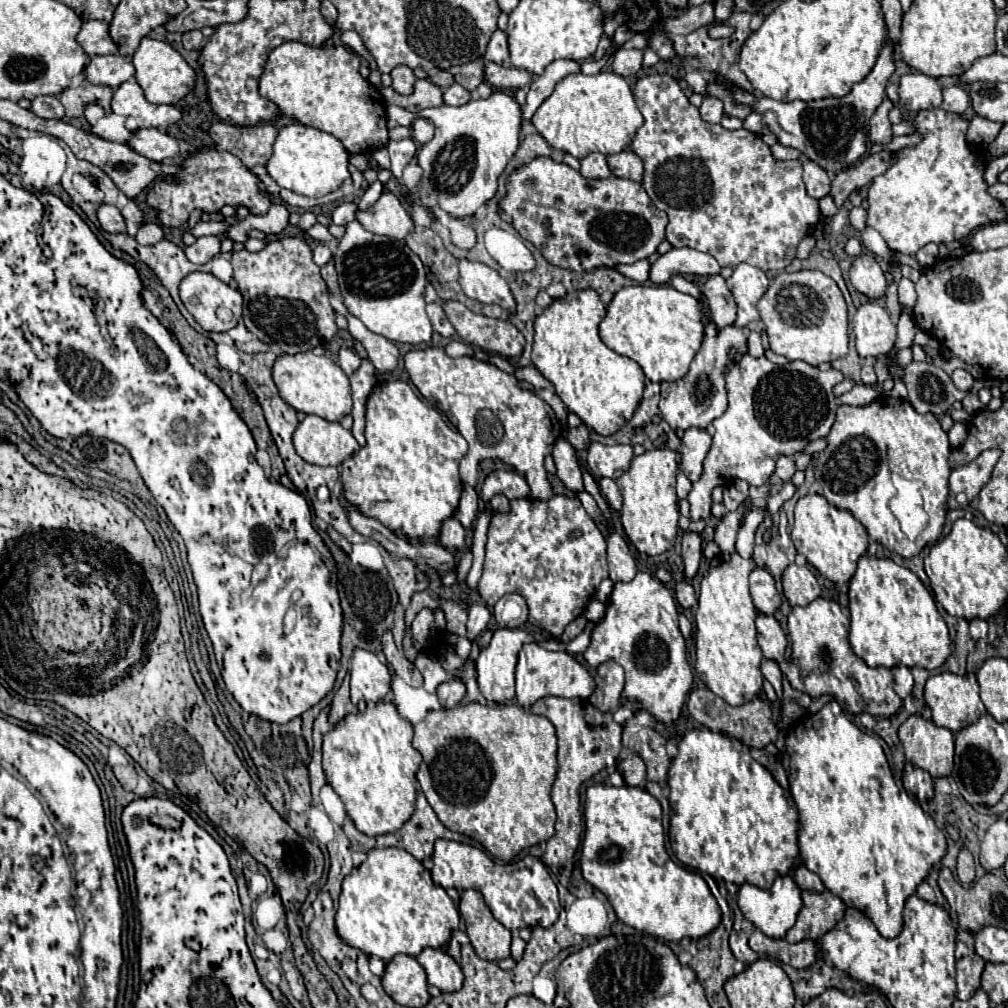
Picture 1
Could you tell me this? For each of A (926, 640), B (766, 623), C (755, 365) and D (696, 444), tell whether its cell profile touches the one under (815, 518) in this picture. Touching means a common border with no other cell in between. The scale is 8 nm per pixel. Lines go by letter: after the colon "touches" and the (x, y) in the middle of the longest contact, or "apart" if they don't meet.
A: touches (856, 568)
B: apart
C: apart
D: apart

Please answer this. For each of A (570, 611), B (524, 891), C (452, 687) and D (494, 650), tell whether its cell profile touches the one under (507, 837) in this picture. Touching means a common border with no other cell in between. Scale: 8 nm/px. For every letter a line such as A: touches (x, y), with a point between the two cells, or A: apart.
A: apart
B: touches (497, 859)
C: touches (451, 707)
D: touches (501, 704)

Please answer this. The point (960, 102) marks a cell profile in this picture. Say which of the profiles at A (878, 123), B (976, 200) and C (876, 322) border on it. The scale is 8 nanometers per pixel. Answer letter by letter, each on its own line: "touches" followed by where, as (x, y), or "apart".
A: apart
B: touches (950, 111)
C: apart

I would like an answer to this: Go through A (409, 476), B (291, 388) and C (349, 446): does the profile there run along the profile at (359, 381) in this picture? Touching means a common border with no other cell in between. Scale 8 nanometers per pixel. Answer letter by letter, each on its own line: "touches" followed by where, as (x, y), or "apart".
A: touches (365, 414)
B: touches (351, 394)
C: touches (355, 438)

